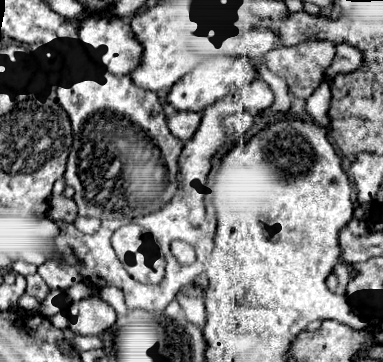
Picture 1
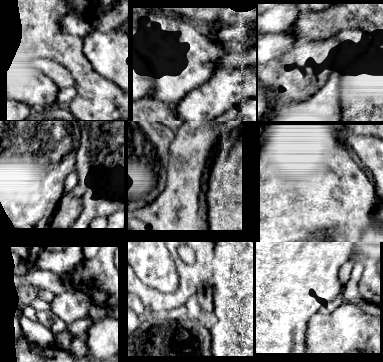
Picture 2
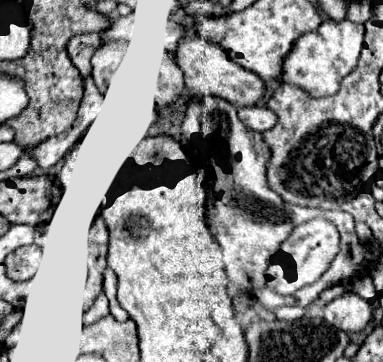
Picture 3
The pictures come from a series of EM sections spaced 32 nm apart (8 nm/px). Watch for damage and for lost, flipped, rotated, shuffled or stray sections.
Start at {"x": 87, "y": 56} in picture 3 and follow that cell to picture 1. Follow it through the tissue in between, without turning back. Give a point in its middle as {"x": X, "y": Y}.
{"x": 347, "y": 59}

